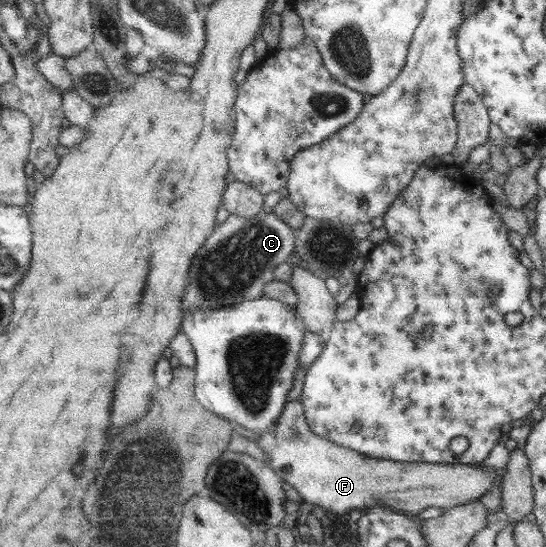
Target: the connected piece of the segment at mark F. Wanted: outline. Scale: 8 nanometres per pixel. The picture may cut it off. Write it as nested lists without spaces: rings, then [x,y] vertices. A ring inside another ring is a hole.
[[[301,401],[289,402],[285,408],[284,414],[279,420],[279,423],[276,425],[276,429],[268,430],[262,432],[260,435],[260,447],[268,453],[272,467],[275,468],[275,471],[279,473],[283,479],[291,484],[299,493],[303,496],[304,503],[309,507],[314,507],[320,505],[326,511],[332,512],[335,515],[342,516],[346,514],[351,509],[360,509],[366,507],[390,507],[390,509],[396,509],[397,511],[406,512],[407,514],[418,515],[420,512],[424,511],[427,507],[440,507],[443,509],[448,509],[450,507],[462,505],[466,502],[472,502],[472,500],[481,499],[481,496],[484,495],[486,490],[489,490],[495,482],[499,482],[501,486],[501,479],[503,479],[504,469],[488,469],[488,467],[482,467],[481,464],[473,465],[462,465],[462,463],[402,463],[394,462],[390,460],[371,458],[367,455],[360,453],[359,451],[353,450],[349,447],[341,446],[340,444],[335,444],[332,440],[324,438],[324,436],[316,435],[316,432],[312,431],[312,426],[307,419],[307,409],[301,403]]]

